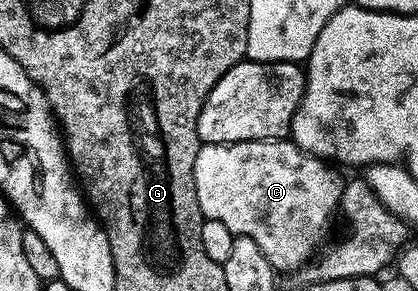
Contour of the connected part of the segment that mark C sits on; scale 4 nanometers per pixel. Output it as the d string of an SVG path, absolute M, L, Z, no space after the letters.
M288 138L201 144L198 158L194 158L194 190L198 194L198 206L205 220L222 222L222 226L226 226L233 237L254 238L258 250L266 254L270 266L277 273L295 273L321 251L322 245L329 239L327 236L332 228L332 219L340 212L340 199L346 180L335 170L329 161L303 152Z

